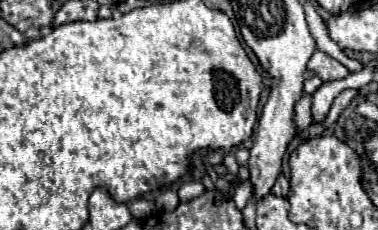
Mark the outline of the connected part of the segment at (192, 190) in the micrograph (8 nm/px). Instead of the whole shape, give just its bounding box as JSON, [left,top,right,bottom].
[178,179,204,201]

